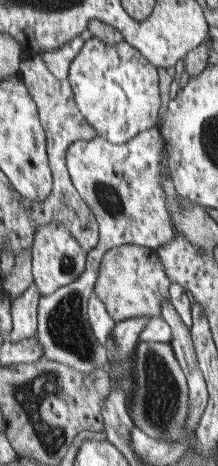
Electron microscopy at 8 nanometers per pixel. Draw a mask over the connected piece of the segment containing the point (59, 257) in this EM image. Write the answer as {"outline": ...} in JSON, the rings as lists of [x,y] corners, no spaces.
{"outline":[[[60,222],[38,226],[31,250],[33,281],[36,283],[41,295],[48,296],[58,288],[73,283],[85,270],[87,252],[82,250],[74,236],[70,234],[70,230]]]}

